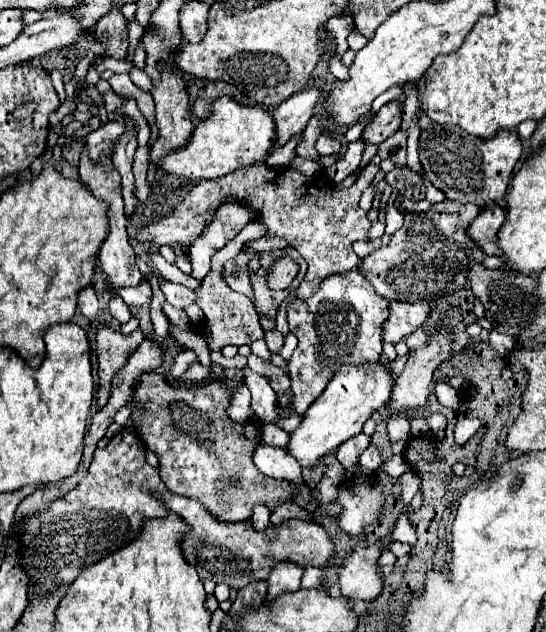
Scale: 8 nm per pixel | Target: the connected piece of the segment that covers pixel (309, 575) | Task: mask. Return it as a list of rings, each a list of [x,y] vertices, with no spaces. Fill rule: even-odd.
[[[307,564],[304,567],[302,587],[318,587],[318,585],[322,585],[322,569]]]

